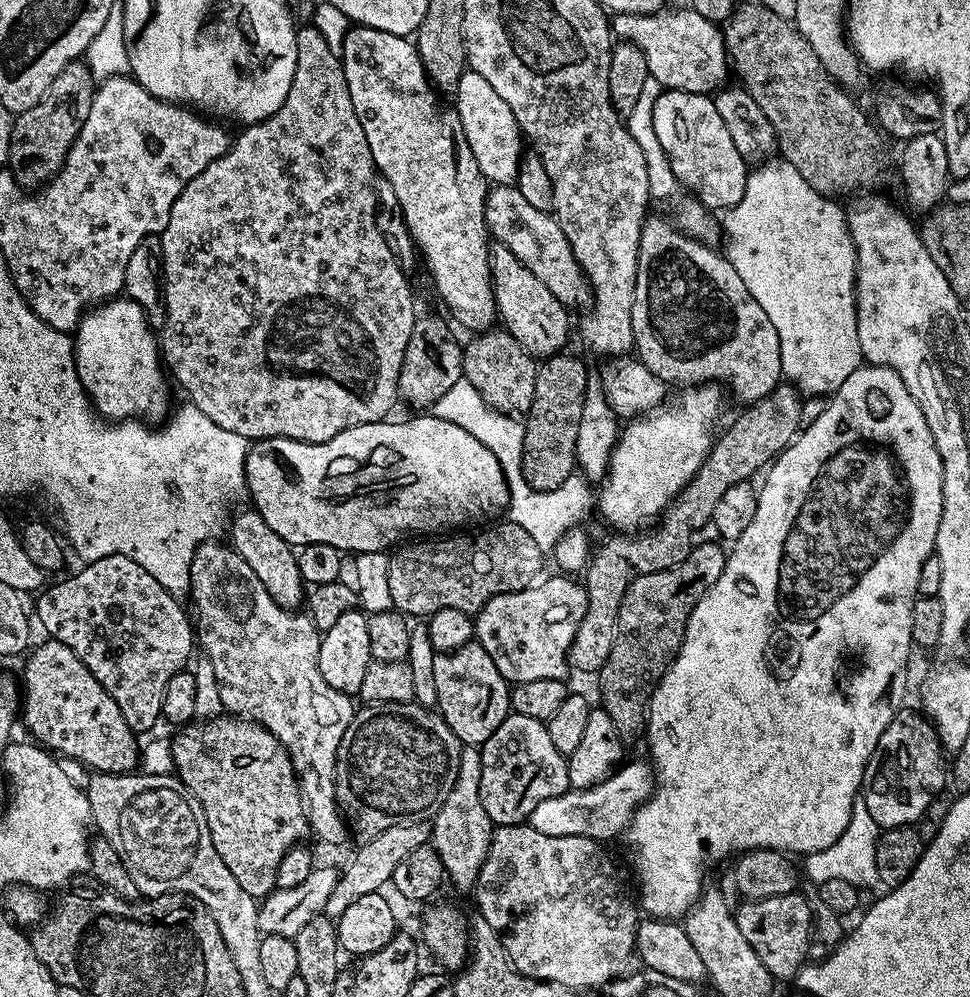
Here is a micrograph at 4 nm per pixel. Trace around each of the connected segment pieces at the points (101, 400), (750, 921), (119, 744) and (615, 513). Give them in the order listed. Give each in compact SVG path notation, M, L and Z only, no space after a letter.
M113 298L87 309L74 329L74 347L76 369L84 393L105 421L119 422L139 418L141 421L150 422L153 421L152 418L160 420L165 417L169 411L168 388L164 385L166 372L162 367L158 336L138 302L127 298Z
M793 890L785 896L744 902L734 912L738 930L742 930L754 954L762 958L762 966L766 966L777 981L791 981L809 959L808 938L814 923L812 904L804 901L798 892Z
M51 638L45 641L41 648L33 647L23 661L22 724L28 727L29 737L53 754L96 768L92 770L97 773L131 773L138 764L138 736L122 718L118 702L106 694L102 682L86 670L74 650Z
M715 385L685 387L684 404L661 407L647 418L623 425L608 475L599 485L600 492L598 488L598 508L600 504L601 514L616 527L613 529L643 529L647 520L655 521L692 481L714 443L712 427L720 416L719 391Z

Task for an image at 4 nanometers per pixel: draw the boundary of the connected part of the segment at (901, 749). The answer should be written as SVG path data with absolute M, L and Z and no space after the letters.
M916 712L896 713L864 768L862 798L874 822L884 830L915 825L926 806L946 788L946 760L944 764L940 740L927 716Z

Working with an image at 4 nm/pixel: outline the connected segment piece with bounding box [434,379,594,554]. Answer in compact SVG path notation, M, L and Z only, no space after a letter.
M466 379L454 382L446 394L442 394L434 405L434 415L446 422L454 422L454 426L462 426L466 434L474 434L494 458L498 458L498 466L502 466L502 474L508 483L508 506L506 516L511 523L522 526L534 542L538 542L540 551L548 554L556 547L565 534L572 531L581 523L580 519L588 512L588 507L593 507L594 492L583 475L574 474L558 486L558 490L539 492L534 490L524 477L522 470L522 454L524 453L524 426L515 415L500 413L492 409L483 401L474 386Z

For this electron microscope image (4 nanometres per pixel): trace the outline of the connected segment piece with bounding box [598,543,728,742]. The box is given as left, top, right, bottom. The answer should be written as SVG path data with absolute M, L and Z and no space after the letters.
M697 543L678 566L635 576L622 598L614 646L610 646L610 658L606 658L598 673L598 704L610 714L621 740L625 742L631 742L639 732L641 735L645 731L648 699L680 653L694 606L698 606L710 586L722 578L728 557L725 549L716 544Z

